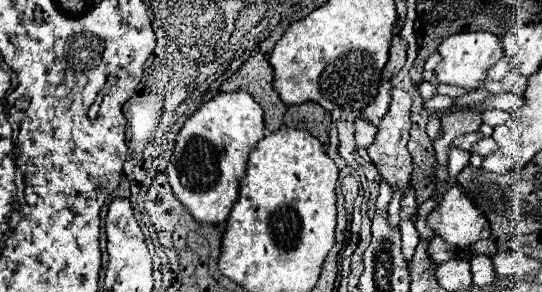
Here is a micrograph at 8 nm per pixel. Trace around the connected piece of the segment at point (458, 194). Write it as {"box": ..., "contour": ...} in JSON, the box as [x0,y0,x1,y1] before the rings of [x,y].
{"box":[427,184,491,252],"contour":[[[459,184],[445,192],[439,206],[427,216],[427,226],[455,252],[467,252],[477,240],[491,236],[485,214]]]}

